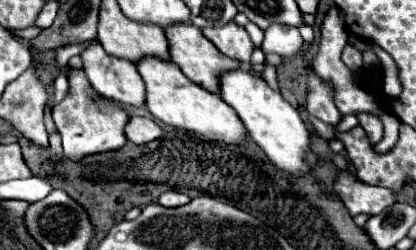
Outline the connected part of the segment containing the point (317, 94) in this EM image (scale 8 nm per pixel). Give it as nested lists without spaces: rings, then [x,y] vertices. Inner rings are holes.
[[[314,73],[308,75],[308,97],[306,97],[306,109],[310,115],[318,117],[320,121],[328,125],[336,125],[340,121],[340,111],[336,109],[332,101],[332,87],[328,83],[320,81]]]

